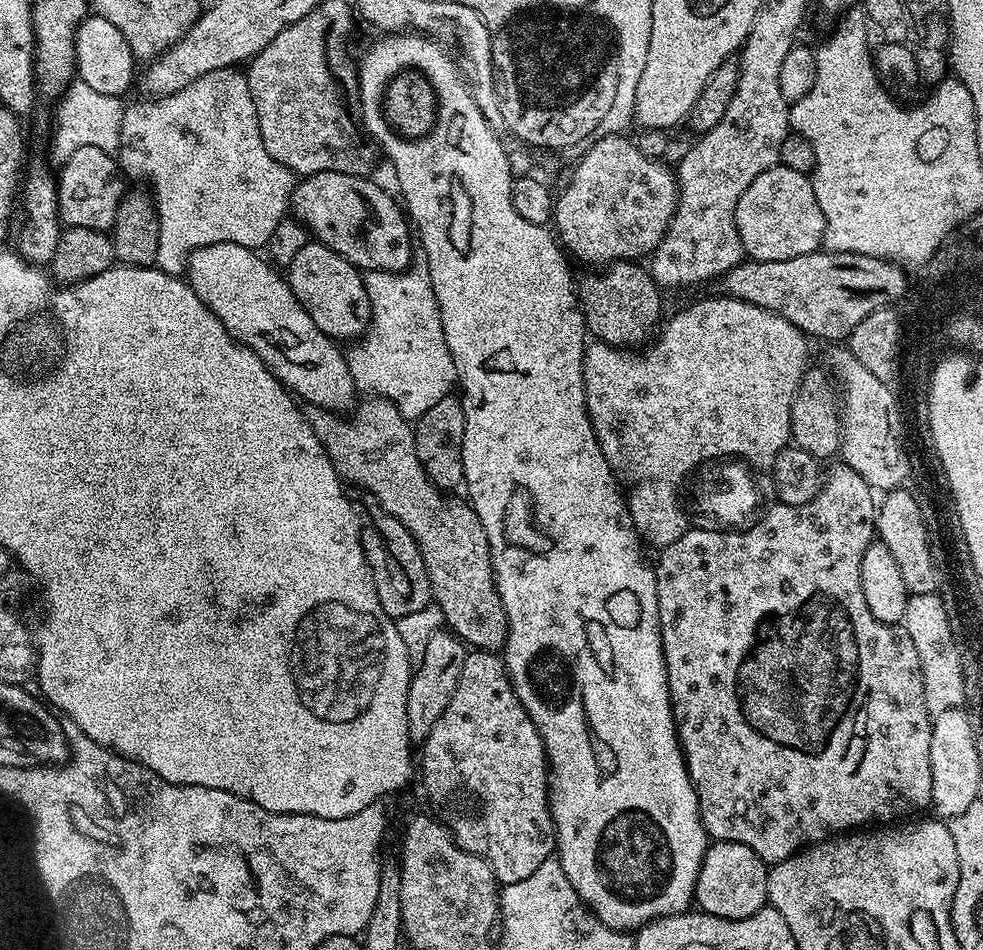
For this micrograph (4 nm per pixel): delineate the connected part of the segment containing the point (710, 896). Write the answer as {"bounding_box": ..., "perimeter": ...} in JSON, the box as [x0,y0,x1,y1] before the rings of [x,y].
{"bounding_box":[695,840,769,920],"perimeter":[[[717,840],[709,843],[696,879],[695,907],[727,920],[741,920],[750,918],[750,914],[758,914],[758,910],[768,904],[768,869],[769,865],[758,858],[750,846],[742,846],[742,842]]]}

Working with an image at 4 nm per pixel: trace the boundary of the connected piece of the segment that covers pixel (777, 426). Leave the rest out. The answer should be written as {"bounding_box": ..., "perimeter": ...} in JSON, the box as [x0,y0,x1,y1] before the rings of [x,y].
{"bounding_box":[584,294,810,550],"perimeter":[[[723,294],[717,297],[717,300],[700,300],[697,304],[690,305],[688,312],[676,312],[672,317],[668,316],[659,329],[660,337],[657,338],[656,345],[646,349],[644,356],[639,356],[634,352],[636,350],[621,350],[619,347],[612,347],[610,344],[601,342],[589,343],[584,349],[586,406],[588,417],[592,419],[592,429],[596,432],[596,441],[610,470],[616,475],[616,482],[624,493],[624,499],[628,501],[628,513],[634,522],[637,534],[640,535],[645,545],[653,544],[656,550],[670,547],[674,542],[678,542],[678,538],[682,538],[682,534],[690,530],[689,513],[687,511],[684,513],[684,508],[680,505],[680,487],[683,486],[684,479],[699,464],[704,464],[707,460],[716,460],[719,456],[732,456],[728,458],[739,458],[745,465],[756,470],[757,468],[771,469],[775,465],[781,450],[789,447],[792,438],[792,403],[796,397],[796,391],[800,388],[804,373],[810,367],[810,361],[808,361],[810,340],[798,326],[750,302],[740,301],[738,298]]]}

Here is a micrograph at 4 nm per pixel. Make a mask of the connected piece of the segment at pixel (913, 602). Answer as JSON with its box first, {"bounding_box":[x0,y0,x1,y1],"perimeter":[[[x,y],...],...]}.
{"bounding_box":[902,592,966,717],"perimeter":[[[936,592],[930,594],[911,594],[906,602],[906,614],[902,627],[914,641],[918,650],[918,662],[922,662],[922,678],[926,690],[926,706],[933,717],[942,715],[946,710],[961,707],[964,699],[964,670],[966,661],[960,657],[956,636],[952,633],[953,617]]]}

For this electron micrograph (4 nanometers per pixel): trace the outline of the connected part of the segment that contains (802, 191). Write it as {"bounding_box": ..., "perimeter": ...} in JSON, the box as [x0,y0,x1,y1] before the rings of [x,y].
{"bounding_box":[734,164,826,260],"perimeter":[[[784,164],[767,168],[738,198],[734,212],[738,238],[744,247],[744,256],[753,260],[786,260],[817,251],[824,244],[826,218],[814,194],[811,179]]]}

